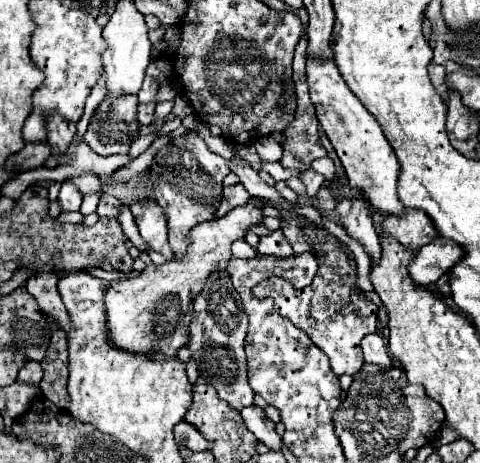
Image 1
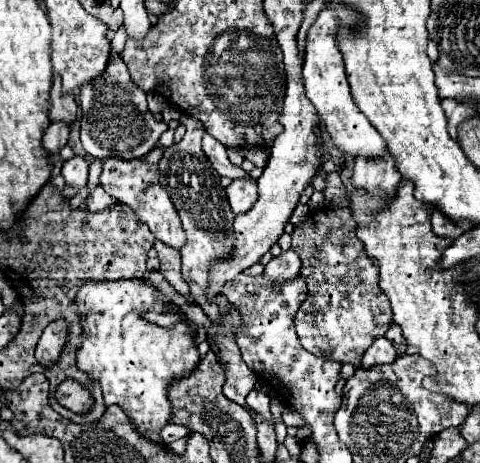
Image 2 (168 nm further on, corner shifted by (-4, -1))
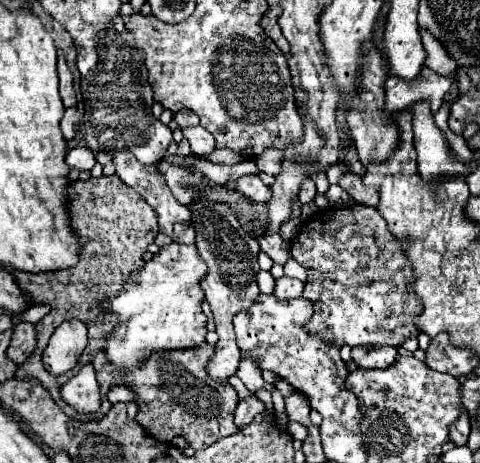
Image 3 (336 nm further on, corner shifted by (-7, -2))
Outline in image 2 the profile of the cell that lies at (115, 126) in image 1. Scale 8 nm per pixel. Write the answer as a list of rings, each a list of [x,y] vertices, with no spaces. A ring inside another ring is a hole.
[[[110,55],[104,73],[96,79],[108,81],[102,85],[98,97],[90,99],[90,83],[82,85],[80,89],[80,107],[82,107],[82,129],[80,141],[88,155],[106,159],[106,157],[120,157],[120,159],[140,159],[148,155],[156,145],[160,135],[168,129],[164,121],[156,121],[154,115],[146,107],[146,93],[138,89],[132,81],[130,71],[120,55]]]

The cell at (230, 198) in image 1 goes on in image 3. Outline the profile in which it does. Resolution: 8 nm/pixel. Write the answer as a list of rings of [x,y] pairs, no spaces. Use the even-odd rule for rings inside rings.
[[[241,176],[237,180],[237,192],[251,202],[267,202],[271,198],[271,190],[259,180],[259,176]]]

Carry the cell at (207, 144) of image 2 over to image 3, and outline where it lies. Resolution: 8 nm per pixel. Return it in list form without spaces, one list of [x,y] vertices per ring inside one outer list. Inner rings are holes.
[[[193,126],[193,128],[183,128],[183,136],[191,144],[193,154],[211,154],[215,150],[215,138],[211,132],[203,130],[203,126]]]

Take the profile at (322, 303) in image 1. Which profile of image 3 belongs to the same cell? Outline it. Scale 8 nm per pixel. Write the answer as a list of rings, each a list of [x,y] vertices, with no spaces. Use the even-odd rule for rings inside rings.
[[[353,204],[349,208],[327,208],[315,212],[299,226],[297,238],[291,242],[291,256],[307,270],[307,282],[303,296],[313,302],[313,316],[305,330],[311,336],[321,338],[333,346],[401,346],[403,340],[417,336],[413,324],[415,314],[421,314],[421,302],[415,294],[407,294],[405,282],[411,280],[411,268],[407,258],[399,250],[395,238],[389,234],[387,224],[373,206]]]

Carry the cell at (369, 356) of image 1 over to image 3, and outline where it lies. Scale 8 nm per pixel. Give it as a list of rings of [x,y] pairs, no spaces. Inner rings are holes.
[[[379,346],[373,350],[365,350],[365,348],[355,348],[351,352],[353,362],[359,368],[373,368],[373,370],[383,370],[387,366],[391,366],[397,358],[397,348],[393,346]]]

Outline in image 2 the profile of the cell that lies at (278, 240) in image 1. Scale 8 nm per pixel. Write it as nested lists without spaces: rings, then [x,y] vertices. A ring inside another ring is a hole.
[[[290,249],[290,251],[284,251],[280,257],[274,257],[266,269],[264,269],[264,277],[268,281],[274,281],[274,283],[288,283],[292,279],[296,279],[300,271],[300,259],[296,257],[296,253]]]

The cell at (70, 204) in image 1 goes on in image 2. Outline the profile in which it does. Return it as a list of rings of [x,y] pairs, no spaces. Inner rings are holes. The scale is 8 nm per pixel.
[[[74,155],[72,159],[64,161],[62,175],[64,175],[68,185],[72,185],[76,189],[82,189],[86,185],[86,181],[88,181],[88,163],[86,163],[86,159]]]

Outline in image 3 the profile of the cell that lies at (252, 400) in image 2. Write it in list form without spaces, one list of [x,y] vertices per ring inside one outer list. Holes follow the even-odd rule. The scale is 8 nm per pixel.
[[[241,360],[239,364],[239,370],[237,370],[237,376],[243,380],[243,384],[249,388],[249,392],[257,392],[263,388],[263,378],[261,378],[261,370],[255,366],[255,362],[249,362],[249,360]]]

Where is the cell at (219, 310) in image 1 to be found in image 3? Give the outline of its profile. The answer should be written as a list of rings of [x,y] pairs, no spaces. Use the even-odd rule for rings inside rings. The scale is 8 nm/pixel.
[[[249,396],[249,398],[243,398],[239,400],[239,406],[235,410],[235,424],[239,428],[247,426],[259,412],[263,412],[263,402],[255,396]]]

